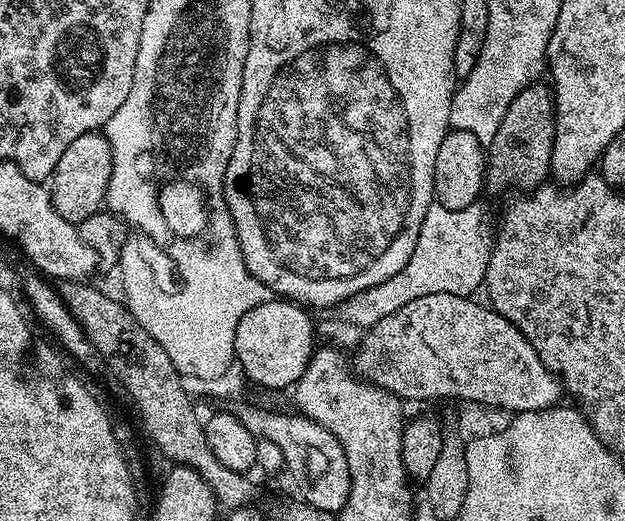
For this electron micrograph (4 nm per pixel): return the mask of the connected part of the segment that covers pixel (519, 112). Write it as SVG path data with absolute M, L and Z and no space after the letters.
M544 82L528 84L512 100L492 142L486 147L487 189L500 192L518 180L523 180L528 188L543 183L551 171L555 132L555 97L551 87Z

